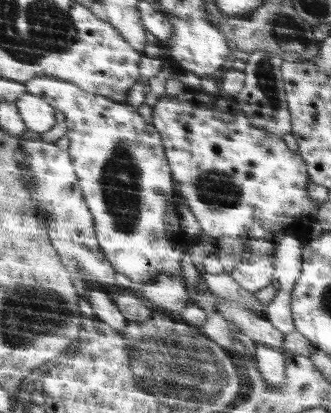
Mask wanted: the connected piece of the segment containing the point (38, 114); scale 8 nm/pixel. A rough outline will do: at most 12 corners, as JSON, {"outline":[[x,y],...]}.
{"outline":[[27,92],[16,105],[31,134],[57,125],[57,109]]}

